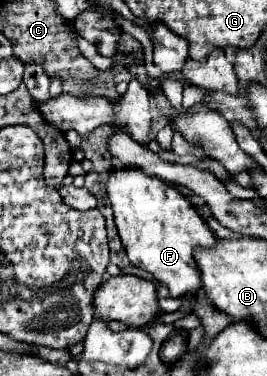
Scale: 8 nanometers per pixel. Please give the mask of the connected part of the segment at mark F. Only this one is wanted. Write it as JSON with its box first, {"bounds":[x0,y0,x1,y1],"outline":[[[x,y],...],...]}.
{"bounds":[106,168,216,296],"outline":[[[114,168],[108,172],[106,190],[128,260],[166,284],[172,296],[198,292],[202,284],[192,254],[198,246],[214,246],[216,238],[178,188],[156,176],[148,176],[140,168]]]}

